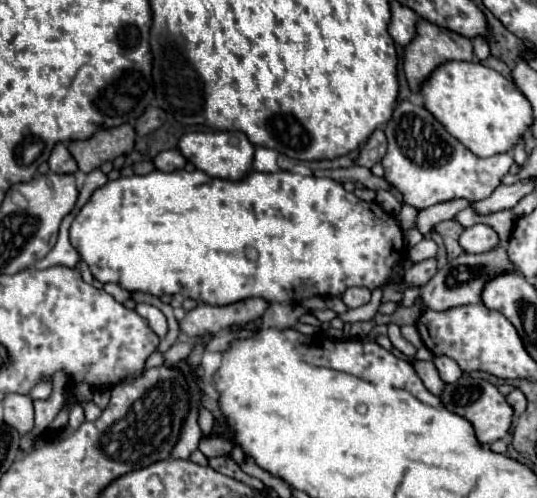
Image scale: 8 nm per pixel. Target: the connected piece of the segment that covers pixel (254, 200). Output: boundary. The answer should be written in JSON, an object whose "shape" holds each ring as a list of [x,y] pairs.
{"shape":[[[157,169],[149,175],[133,175],[133,177],[119,177],[117,181],[109,181],[105,187],[97,189],[91,197],[91,201],[77,213],[77,217],[71,223],[71,243],[81,255],[81,259],[89,265],[95,279],[101,283],[117,283],[127,291],[143,291],[151,293],[155,297],[161,295],[183,295],[195,301],[203,301],[207,305],[231,305],[235,301],[261,297],[267,303],[299,303],[301,299],[309,299],[315,293],[321,297],[333,295],[341,297],[349,287],[365,287],[369,291],[375,291],[387,283],[391,277],[391,271],[397,263],[405,259],[407,245],[403,241],[403,231],[393,215],[389,215],[379,203],[367,203],[355,197],[353,193],[345,191],[341,183],[327,179],[327,177],[303,177],[291,171],[277,171],[277,173],[259,173],[251,171],[241,181],[227,181],[227,179],[197,179],[199,171],[179,171],[175,173],[159,173]]]}

